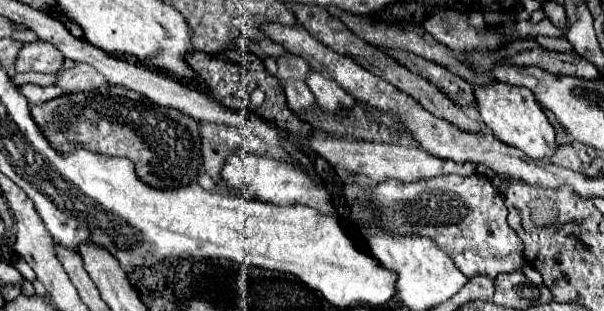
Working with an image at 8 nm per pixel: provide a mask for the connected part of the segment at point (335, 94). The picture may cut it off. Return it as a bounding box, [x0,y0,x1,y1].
[306,69,356,111]

